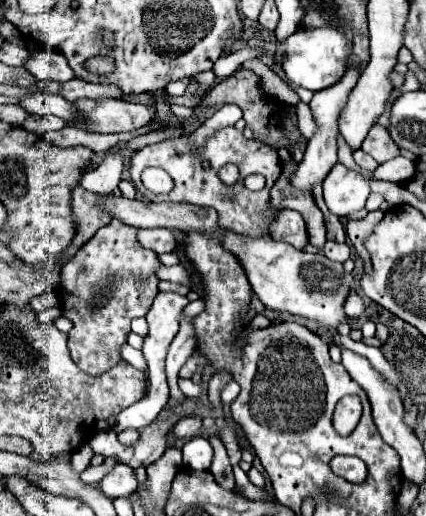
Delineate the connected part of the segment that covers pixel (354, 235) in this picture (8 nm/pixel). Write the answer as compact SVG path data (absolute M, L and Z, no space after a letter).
M375 210L375 212L369 212L365 218L361 220L349 220L347 222L347 238L351 240L351 244L355 246L357 254L361 256L361 260L365 262L365 268L369 270L371 262L369 262L369 252L365 248L365 238L373 232L373 228L383 220L385 212L383 210Z

